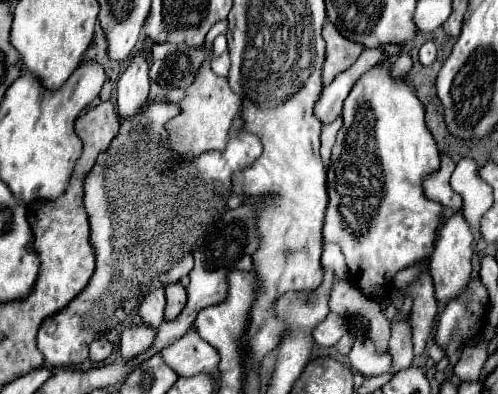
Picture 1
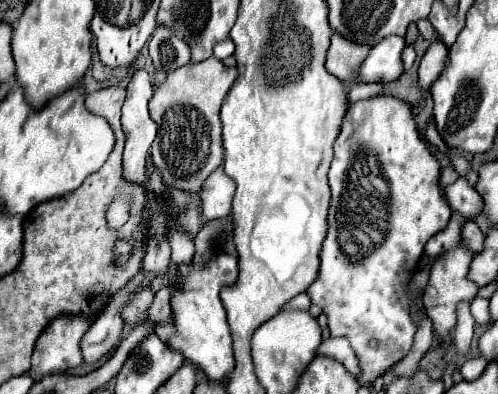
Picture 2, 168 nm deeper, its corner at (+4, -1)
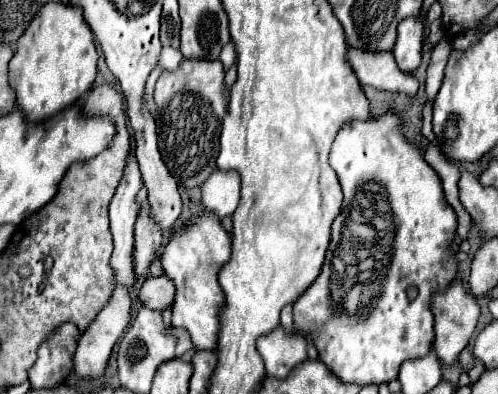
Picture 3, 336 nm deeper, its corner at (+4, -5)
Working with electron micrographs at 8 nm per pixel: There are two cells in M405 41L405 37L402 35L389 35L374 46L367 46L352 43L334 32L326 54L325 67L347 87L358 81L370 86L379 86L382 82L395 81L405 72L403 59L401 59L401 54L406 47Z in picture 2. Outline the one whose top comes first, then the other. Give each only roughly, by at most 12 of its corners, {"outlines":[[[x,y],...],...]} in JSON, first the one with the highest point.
{"outlines":[[[334,32],[325,67],[347,87],[372,46]],[[402,35],[372,46],[358,72],[359,82],[379,86],[405,72]]]}

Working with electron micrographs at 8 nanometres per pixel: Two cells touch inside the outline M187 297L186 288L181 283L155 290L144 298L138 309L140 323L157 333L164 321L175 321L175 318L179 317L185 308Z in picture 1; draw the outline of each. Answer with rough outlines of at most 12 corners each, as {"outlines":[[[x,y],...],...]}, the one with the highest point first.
{"outlines":[[[181,283],[164,289],[165,321],[175,321],[187,303]],[[161,287],[144,298],[140,323],[157,333],[165,321]]]}

